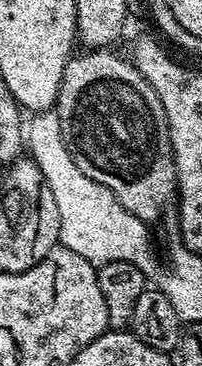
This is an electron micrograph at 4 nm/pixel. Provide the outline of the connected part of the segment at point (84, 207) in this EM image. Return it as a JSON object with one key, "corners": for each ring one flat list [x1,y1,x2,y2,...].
{"corners":[[58,110,36,111,30,116,25,127,25,147,29,152,29,158,35,162,37,169,41,169,43,183,49,185,53,192,53,201,57,201,57,217,59,218,59,243,62,246,73,249,73,253,81,253,81,257,88,259,90,263,102,265,109,261,129,261,137,265,145,273,151,273,155,267,155,255,151,252,151,235,148,224,142,223,133,213,129,213,113,197,105,185,97,185,93,177,85,177,81,169,69,157,67,146,61,133]]}

